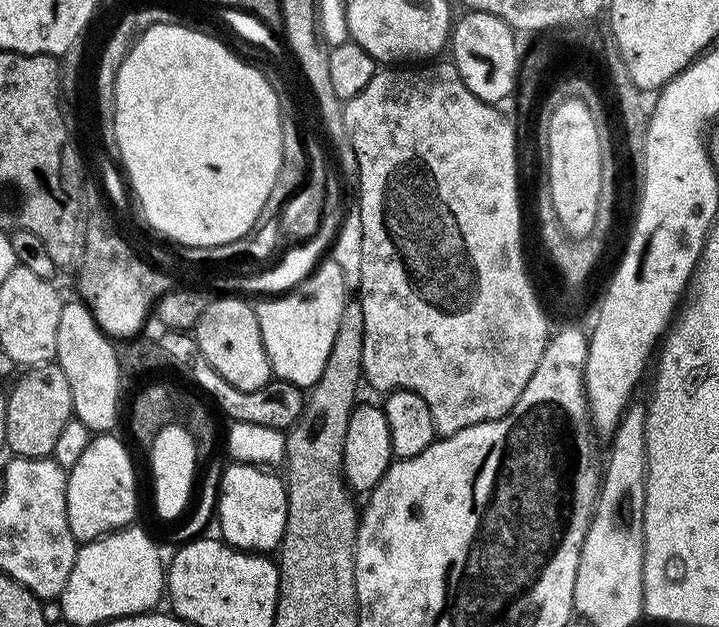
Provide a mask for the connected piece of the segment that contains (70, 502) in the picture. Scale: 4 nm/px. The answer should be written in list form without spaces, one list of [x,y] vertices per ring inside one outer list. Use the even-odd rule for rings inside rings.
[[[116,434],[93,435],[90,446],[77,464],[67,469],[68,485],[66,486],[66,518],[70,518],[70,530],[78,542],[100,540],[111,532],[129,527],[136,516],[136,468],[132,465],[132,456],[128,448],[116,437]]]

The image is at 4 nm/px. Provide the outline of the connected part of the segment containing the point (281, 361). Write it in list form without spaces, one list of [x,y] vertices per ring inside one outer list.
[[[330,258],[321,259],[307,278],[300,281],[295,288],[277,295],[275,298],[260,298],[254,307],[258,326],[262,330],[262,342],[272,364],[272,375],[275,379],[285,380],[303,390],[322,378],[322,370],[326,366],[326,358],[330,358],[330,346],[334,346],[334,334],[338,334],[338,318],[342,318],[342,310],[346,303],[346,289],[342,282],[342,269],[338,262]]]

